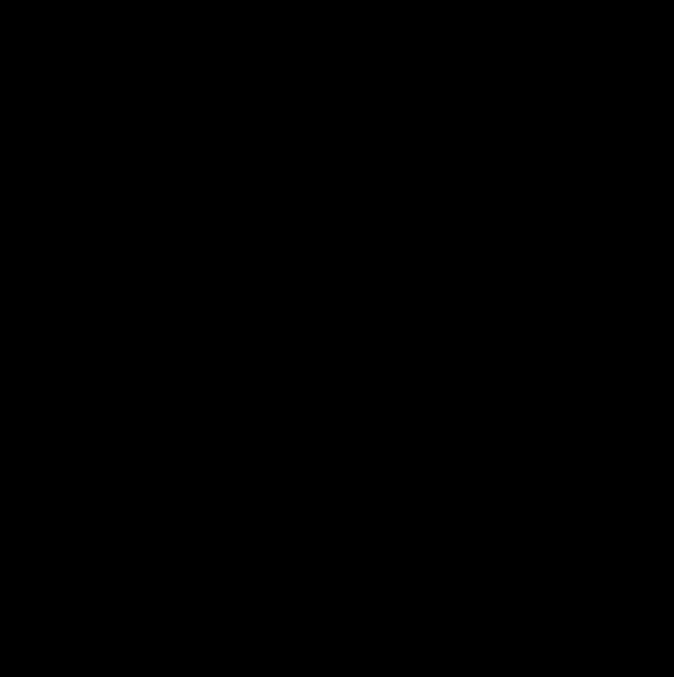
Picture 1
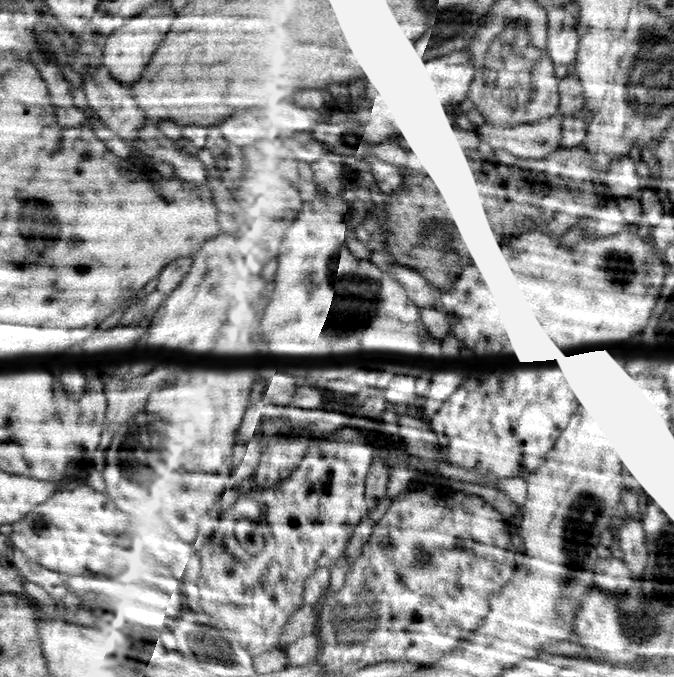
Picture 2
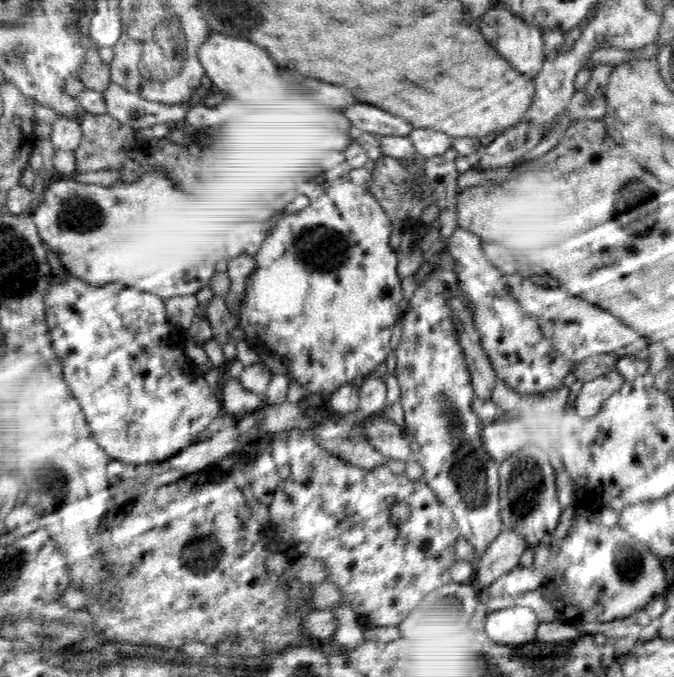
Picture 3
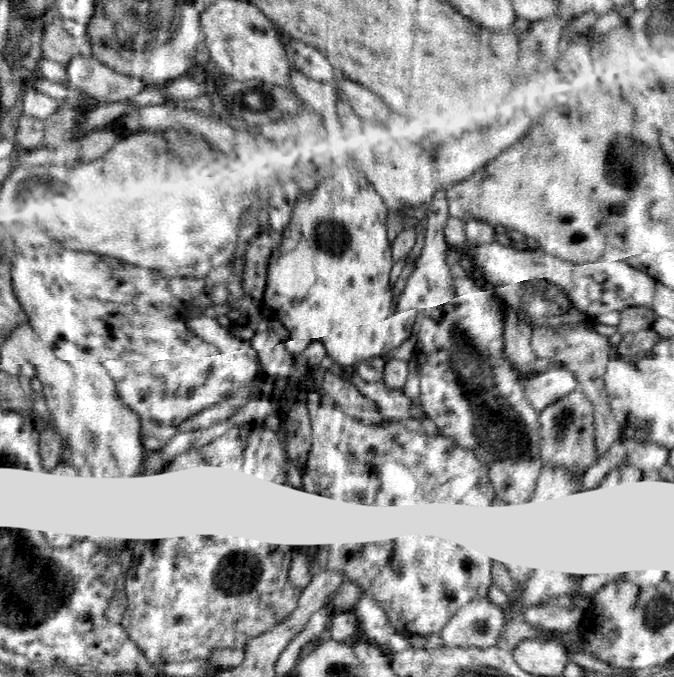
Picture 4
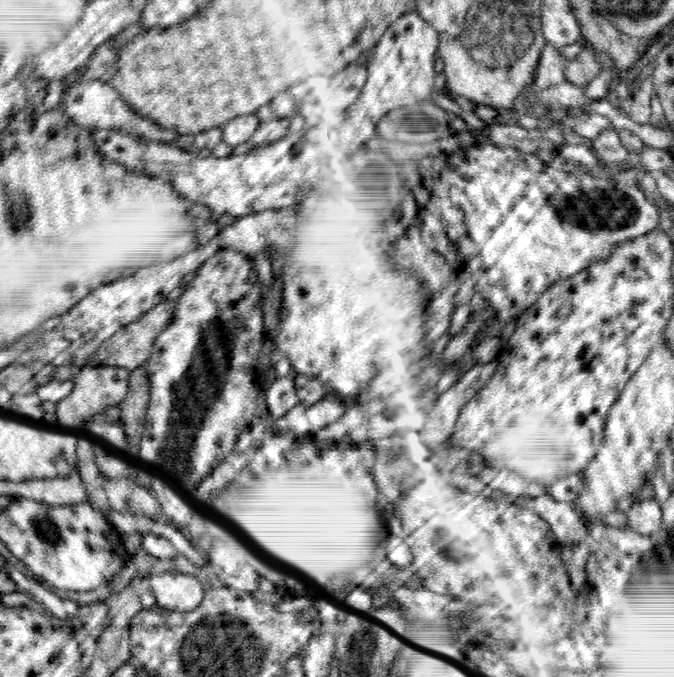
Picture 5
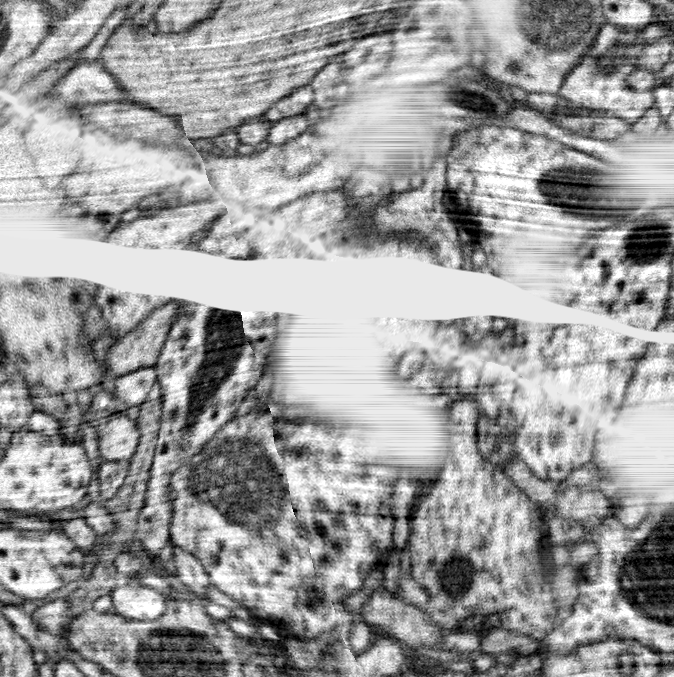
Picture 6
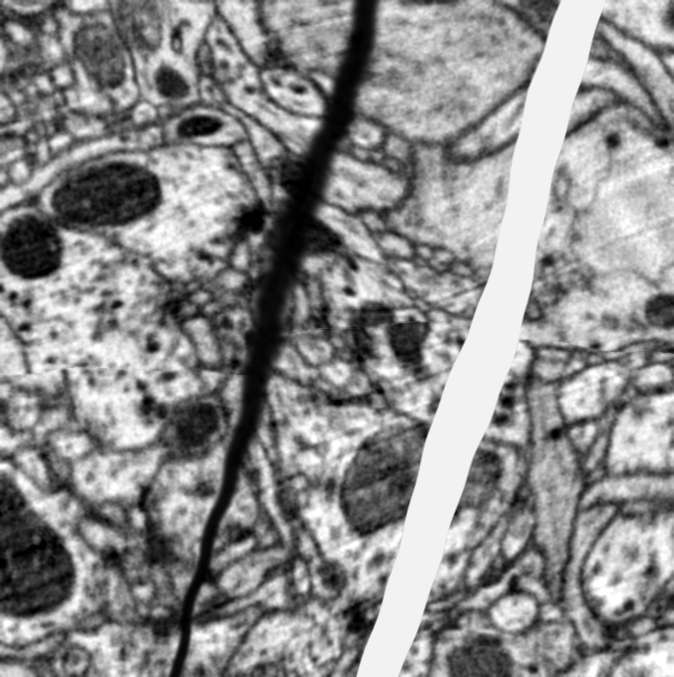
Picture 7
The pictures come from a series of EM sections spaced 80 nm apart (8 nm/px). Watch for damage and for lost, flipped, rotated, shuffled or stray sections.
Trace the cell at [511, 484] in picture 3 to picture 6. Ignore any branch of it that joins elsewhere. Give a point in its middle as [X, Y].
[112, 477]

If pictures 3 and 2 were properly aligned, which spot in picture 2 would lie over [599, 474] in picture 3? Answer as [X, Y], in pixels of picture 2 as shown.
[65, 451]

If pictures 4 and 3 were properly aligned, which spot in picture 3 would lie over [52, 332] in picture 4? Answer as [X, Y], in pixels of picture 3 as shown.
[68, 359]

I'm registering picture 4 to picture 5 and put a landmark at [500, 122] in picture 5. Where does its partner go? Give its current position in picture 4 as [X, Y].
[146, 97]

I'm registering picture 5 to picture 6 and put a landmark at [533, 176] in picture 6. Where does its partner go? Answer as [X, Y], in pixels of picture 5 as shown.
[516, 192]

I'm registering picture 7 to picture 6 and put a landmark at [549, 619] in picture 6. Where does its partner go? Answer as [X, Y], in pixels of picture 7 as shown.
[154, 603]

